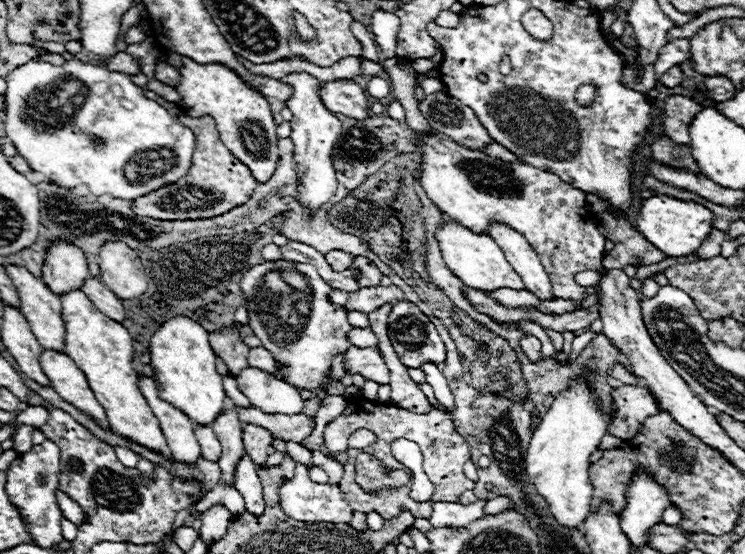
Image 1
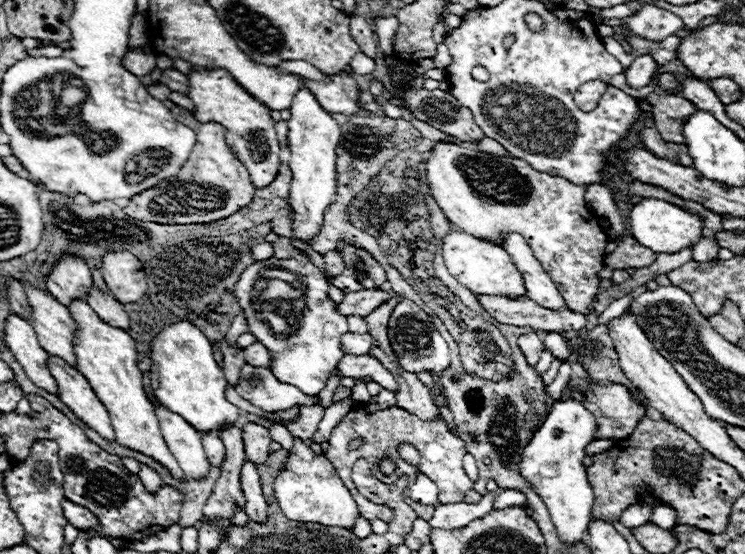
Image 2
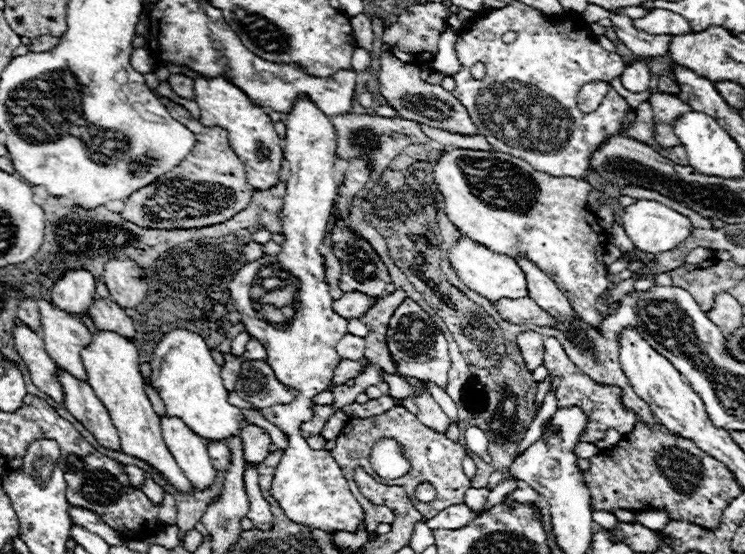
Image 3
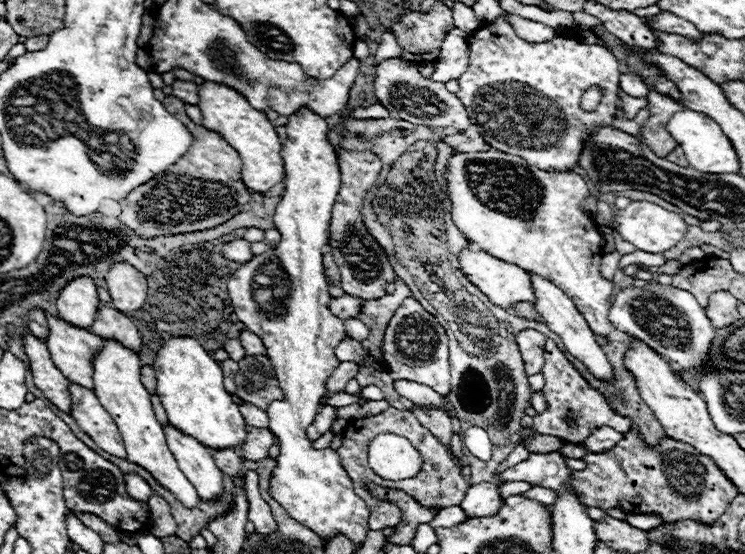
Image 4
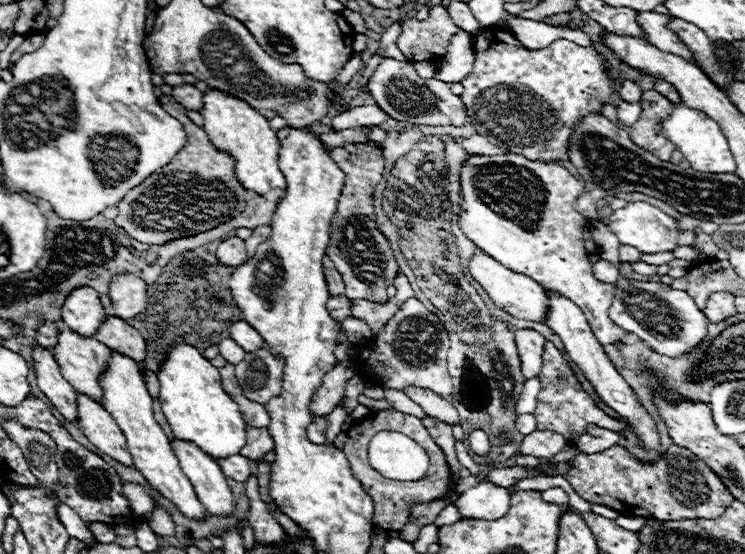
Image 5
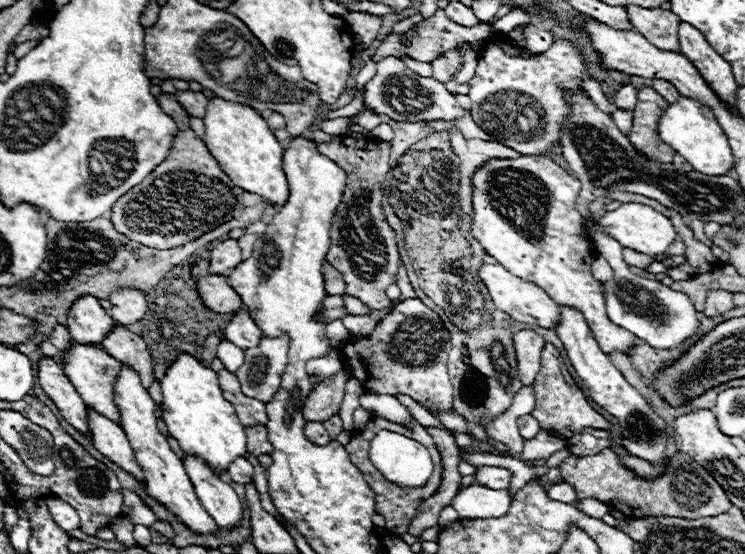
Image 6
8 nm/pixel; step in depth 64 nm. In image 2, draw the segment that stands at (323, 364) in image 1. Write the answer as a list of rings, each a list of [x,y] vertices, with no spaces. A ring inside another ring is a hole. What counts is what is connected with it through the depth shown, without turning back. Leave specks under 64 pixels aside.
[[[296,254],[294,258],[288,260],[268,258],[250,264],[240,274],[240,280],[234,284],[232,292],[236,302],[244,310],[250,332],[256,336],[260,344],[268,348],[268,354],[272,358],[272,372],[276,374],[276,378],[280,378],[280,382],[300,388],[308,396],[318,394],[326,386],[340,358],[344,356],[344,352],[340,350],[340,338],[348,332],[346,316],[342,316],[336,310],[336,304],[328,296],[326,276],[304,254]],[[278,270],[282,270],[286,276],[302,276],[302,278],[294,278],[294,284],[286,282],[290,288],[284,294],[282,294],[282,280],[278,278],[270,280],[276,290],[272,288],[270,298],[260,296],[264,288],[256,288],[256,280],[266,278],[268,272]]]

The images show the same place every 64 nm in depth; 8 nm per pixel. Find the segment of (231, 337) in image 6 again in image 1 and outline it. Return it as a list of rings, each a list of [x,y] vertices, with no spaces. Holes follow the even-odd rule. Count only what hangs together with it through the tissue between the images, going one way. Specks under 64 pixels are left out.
[[[258,346],[258,348],[250,348],[248,352],[248,366],[252,368],[260,368],[260,370],[268,370],[268,374],[276,374],[276,362],[272,358],[272,354]]]

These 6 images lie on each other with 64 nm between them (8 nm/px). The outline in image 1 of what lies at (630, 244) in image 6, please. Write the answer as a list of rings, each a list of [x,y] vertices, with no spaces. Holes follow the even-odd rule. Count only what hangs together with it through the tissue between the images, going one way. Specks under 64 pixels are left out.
[[[652,196],[642,202],[634,228],[660,252],[668,256],[688,256],[698,250],[698,246],[704,242],[704,238],[712,230],[712,214],[708,208],[698,206],[694,202],[682,202],[668,196]]]

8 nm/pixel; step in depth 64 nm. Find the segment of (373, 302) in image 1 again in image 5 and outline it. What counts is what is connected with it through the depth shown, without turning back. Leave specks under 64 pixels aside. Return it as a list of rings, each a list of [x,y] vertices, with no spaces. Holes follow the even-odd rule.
[[[330,296],[328,298],[328,314],[342,322],[350,316],[350,300],[346,296]]]

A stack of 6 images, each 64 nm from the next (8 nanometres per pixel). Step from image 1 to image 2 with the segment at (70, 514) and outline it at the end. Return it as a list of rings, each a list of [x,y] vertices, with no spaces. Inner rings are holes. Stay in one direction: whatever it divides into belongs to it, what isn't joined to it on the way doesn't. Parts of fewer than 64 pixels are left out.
[[[64,500],[64,516],[68,518],[68,522],[72,526],[76,526],[80,530],[96,530],[100,526],[98,518],[90,510],[76,506],[74,502],[68,502],[68,500]]]

